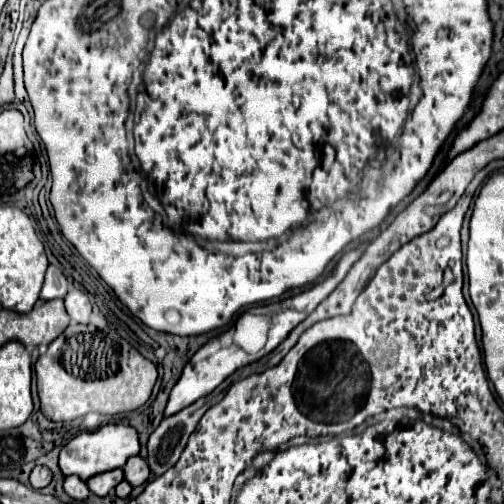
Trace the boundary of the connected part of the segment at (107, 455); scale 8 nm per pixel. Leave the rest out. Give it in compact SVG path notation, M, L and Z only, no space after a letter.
M106 424L94 432L82 432L76 438L72 438L60 452L60 470L64 476L76 474L82 480L88 480L94 474L122 468L124 462L130 456L136 456L140 450L138 444L138 434L132 426L122 426L122 424Z

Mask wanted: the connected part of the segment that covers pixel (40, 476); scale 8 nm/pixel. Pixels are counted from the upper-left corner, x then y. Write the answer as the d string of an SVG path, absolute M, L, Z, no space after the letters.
M34 466L34 470L30 472L30 484L32 488L44 488L48 486L52 480L52 472L46 466Z

